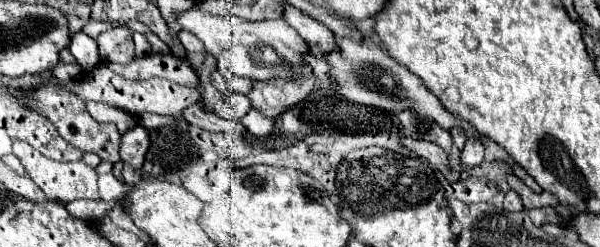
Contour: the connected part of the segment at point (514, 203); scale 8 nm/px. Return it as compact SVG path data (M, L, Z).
M515 191L505 193L503 209L507 209L507 211L521 211L521 209L523 209L523 203L521 203L521 199L519 199L519 195L517 195Z

